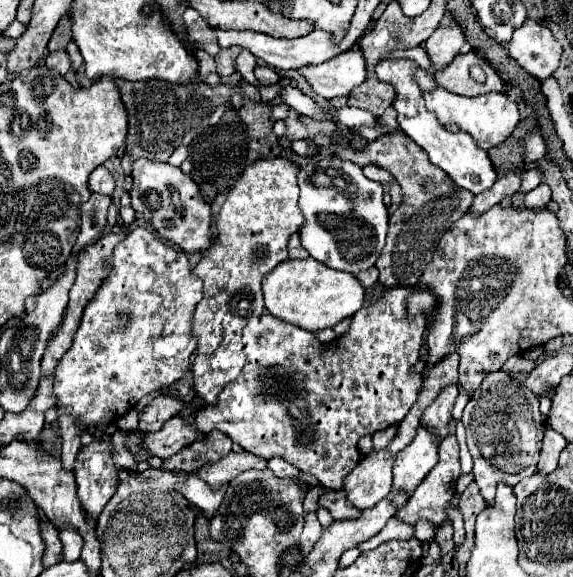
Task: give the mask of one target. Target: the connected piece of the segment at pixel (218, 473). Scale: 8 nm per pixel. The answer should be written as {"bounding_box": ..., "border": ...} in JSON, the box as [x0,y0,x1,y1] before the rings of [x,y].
{"bounding_box":[199,452,267,490],"border":[[[231,452],[231,456],[225,456],[221,462],[211,462],[205,468],[199,470],[199,476],[206,481],[213,490],[219,489],[222,484],[227,484],[235,476],[239,476],[245,470],[265,470],[267,462],[251,452]]]}

